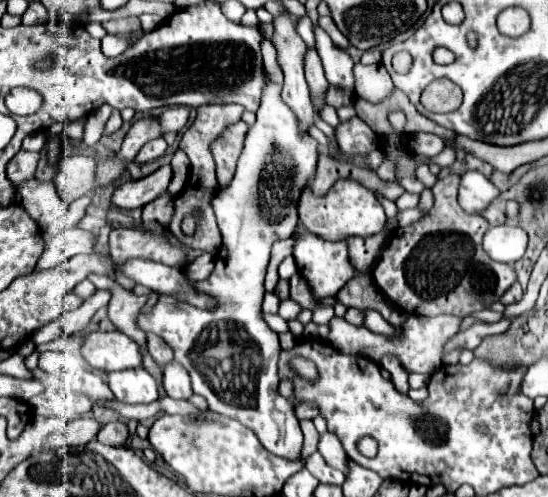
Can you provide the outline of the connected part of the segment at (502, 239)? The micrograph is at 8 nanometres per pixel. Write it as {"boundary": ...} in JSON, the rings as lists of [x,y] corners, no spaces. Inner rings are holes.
{"boundary":[[[514,224],[490,228],[484,236],[484,250],[496,262],[514,264],[524,256],[526,246],[528,246],[526,232]]]}

